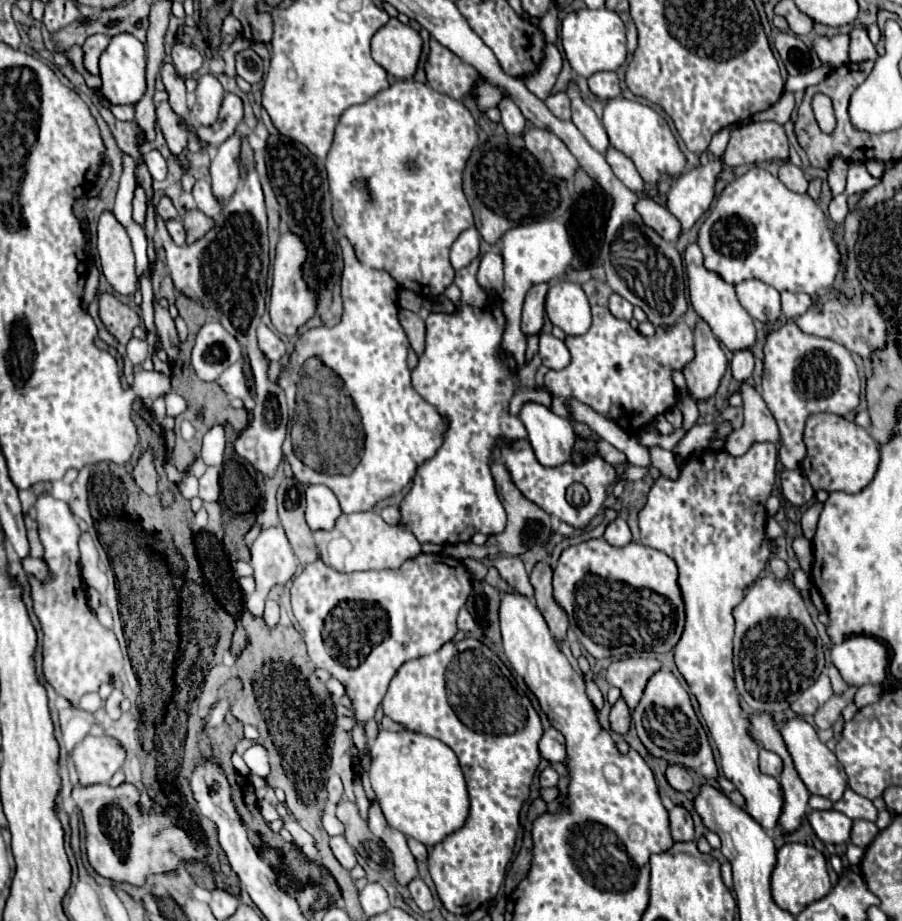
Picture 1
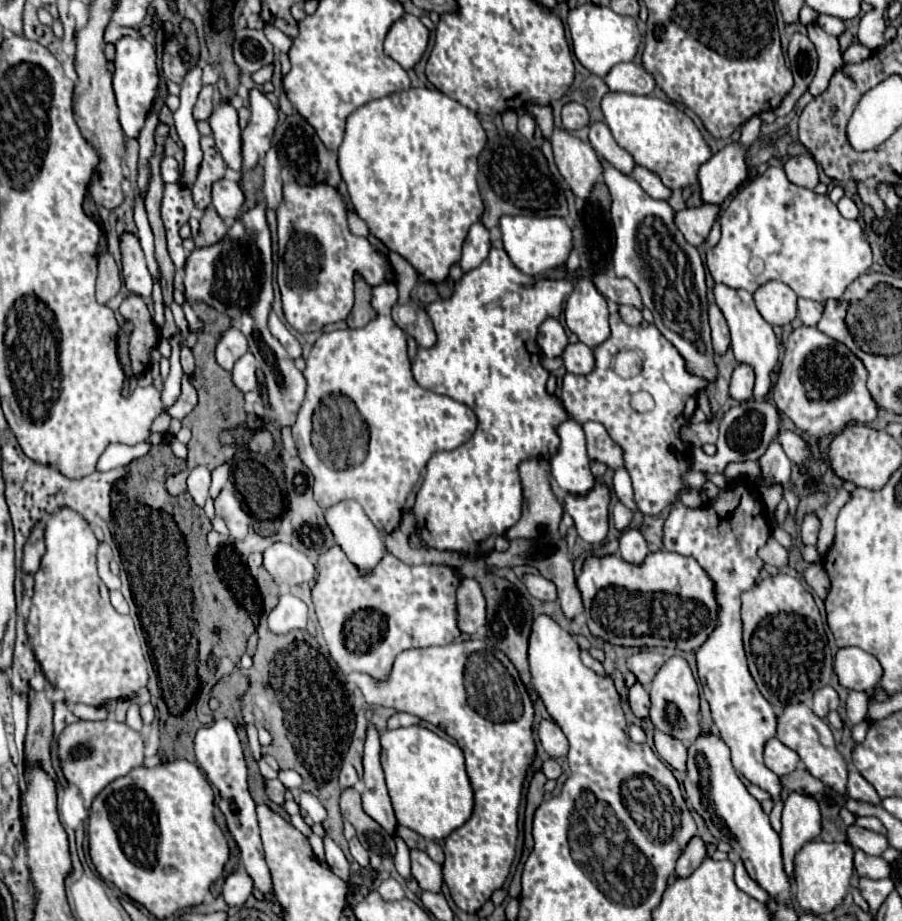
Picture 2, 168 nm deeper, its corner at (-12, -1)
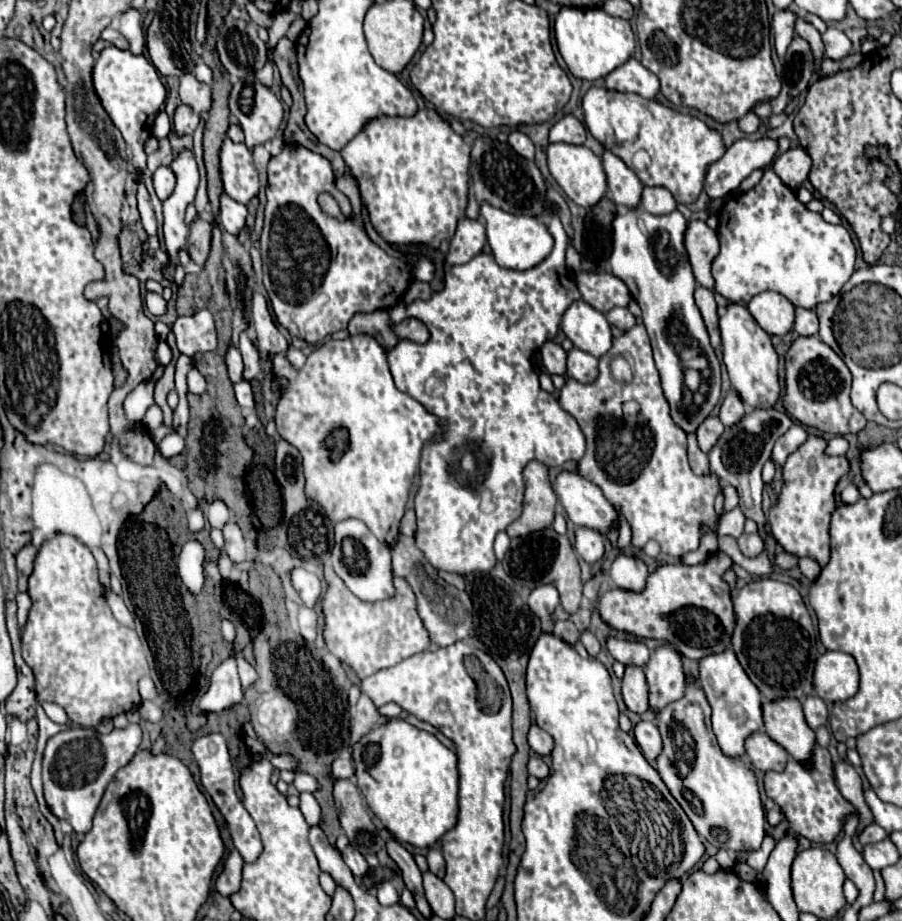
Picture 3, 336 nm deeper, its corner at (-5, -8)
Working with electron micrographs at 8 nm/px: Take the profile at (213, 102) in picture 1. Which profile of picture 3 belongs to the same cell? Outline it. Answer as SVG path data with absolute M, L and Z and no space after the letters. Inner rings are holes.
M223 141L221 147L221 179L225 193L237 203L247 205L259 191L259 177L251 151L243 143Z

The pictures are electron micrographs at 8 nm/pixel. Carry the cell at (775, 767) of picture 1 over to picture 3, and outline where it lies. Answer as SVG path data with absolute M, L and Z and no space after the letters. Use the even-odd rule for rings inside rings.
M763 731L751 733L747 737L745 753L751 765L761 771L783 771L789 759L789 753Z

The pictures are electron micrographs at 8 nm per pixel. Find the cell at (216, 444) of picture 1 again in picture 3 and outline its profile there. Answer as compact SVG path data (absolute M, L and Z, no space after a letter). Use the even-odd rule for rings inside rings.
M215 501L209 505L207 509L207 519L209 519L209 525L215 527L215 529L223 529L225 521L229 521L229 511L227 507L221 503L221 501Z

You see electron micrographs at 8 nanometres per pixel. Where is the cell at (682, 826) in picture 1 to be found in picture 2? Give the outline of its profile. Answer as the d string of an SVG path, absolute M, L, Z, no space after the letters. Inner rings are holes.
M696 834L696 836L688 842L688 846L684 848L682 856L680 856L678 862L676 862L676 876L680 876L680 878L690 876L690 874L702 864L704 858L706 858L706 844L704 844L704 840Z

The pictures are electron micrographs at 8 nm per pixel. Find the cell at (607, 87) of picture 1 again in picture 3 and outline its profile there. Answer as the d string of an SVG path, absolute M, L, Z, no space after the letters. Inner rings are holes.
M629 59L615 71L605 77L605 83L613 91L621 93L639 93L645 99L653 99L659 93L659 79L655 73L649 73L637 59Z

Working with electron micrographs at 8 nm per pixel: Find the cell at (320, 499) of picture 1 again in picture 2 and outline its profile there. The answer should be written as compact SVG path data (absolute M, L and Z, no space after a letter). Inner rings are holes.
M344 500L344 502L338 502L336 506L330 506L324 512L324 520L326 520L328 528L332 530L336 544L346 552L350 562L358 566L360 572L370 572L380 562L380 558L386 554L382 532L374 528L374 524L368 520L368 516L364 514L364 510L358 502Z

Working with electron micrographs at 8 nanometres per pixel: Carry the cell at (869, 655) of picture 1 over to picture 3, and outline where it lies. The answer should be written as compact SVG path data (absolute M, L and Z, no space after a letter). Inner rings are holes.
M825 651L817 657L813 671L813 691L823 701L847 701L859 689L859 669L851 655Z

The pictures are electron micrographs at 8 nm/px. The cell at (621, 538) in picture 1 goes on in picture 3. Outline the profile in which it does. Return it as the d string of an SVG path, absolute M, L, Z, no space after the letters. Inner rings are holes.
M621 553L613 561L609 575L611 575L615 587L639 593L641 589L645 589L645 581L649 577L649 571L647 571L647 565L639 557Z

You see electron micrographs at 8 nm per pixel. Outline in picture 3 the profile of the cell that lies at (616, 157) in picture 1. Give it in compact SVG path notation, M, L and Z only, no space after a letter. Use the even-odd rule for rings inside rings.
M645 187L641 207L653 215L667 215L677 209L677 201L665 187Z

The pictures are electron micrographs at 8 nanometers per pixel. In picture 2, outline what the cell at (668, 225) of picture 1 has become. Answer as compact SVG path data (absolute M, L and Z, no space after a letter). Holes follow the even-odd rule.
M720 206L684 208L684 210L676 212L674 222L676 222L678 230L684 234L686 242L690 242L692 246L700 246L706 240L708 232L712 230L718 210L720 210Z

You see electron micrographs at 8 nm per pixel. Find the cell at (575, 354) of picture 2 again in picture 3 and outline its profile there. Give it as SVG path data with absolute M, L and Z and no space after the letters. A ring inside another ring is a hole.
M573 347L567 359L567 377L577 379L579 383L593 383L599 373L597 365L599 365L597 357Z

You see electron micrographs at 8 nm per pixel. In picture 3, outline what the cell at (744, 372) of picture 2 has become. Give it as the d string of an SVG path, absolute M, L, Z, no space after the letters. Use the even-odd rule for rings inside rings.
M729 391L729 395L725 397L721 411L719 411L719 419L721 423L729 429L733 425L737 425L737 421L741 421L741 417L745 415L745 405L741 401L741 397L735 391Z

